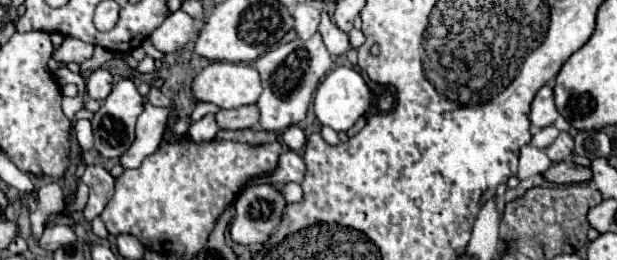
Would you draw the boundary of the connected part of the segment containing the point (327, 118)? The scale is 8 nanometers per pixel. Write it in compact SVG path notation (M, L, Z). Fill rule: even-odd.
M335 67L325 75L321 85L317 87L313 105L321 125L329 125L335 131L347 131L355 125L361 115L369 111L389 111L393 107L393 93L389 89L375 91L353 67Z

